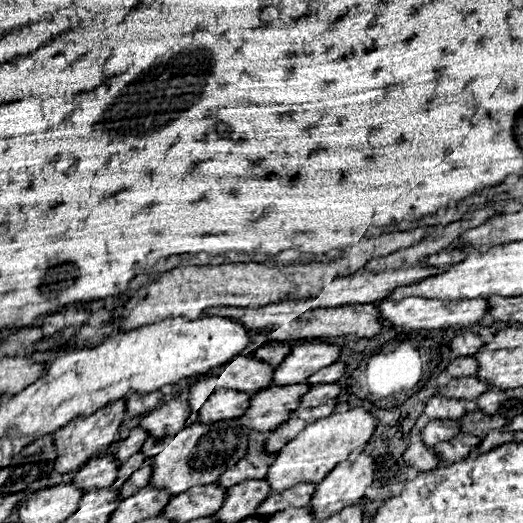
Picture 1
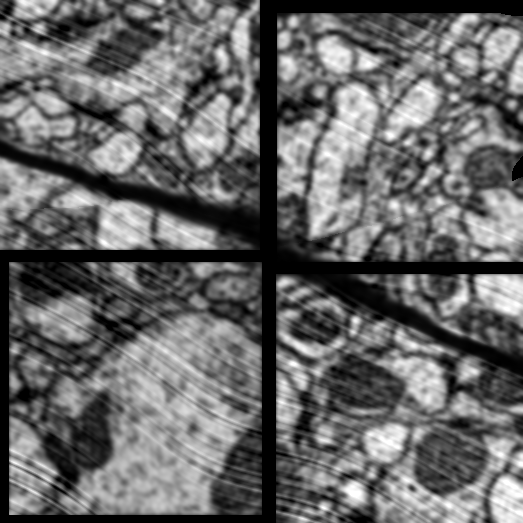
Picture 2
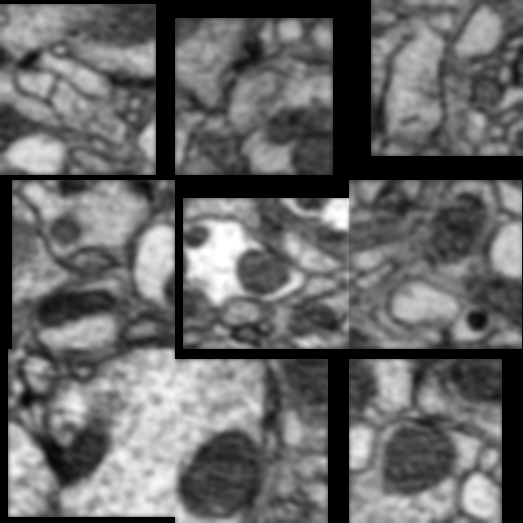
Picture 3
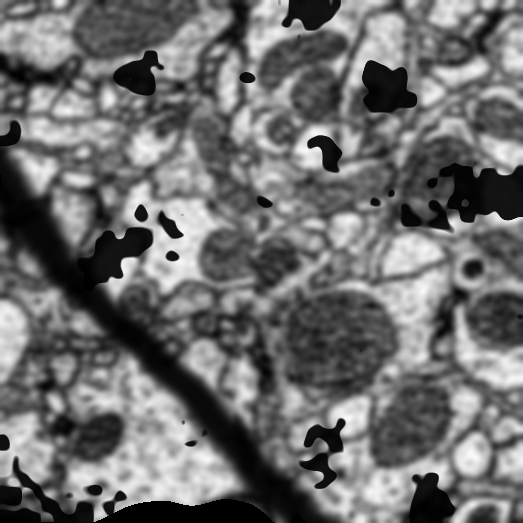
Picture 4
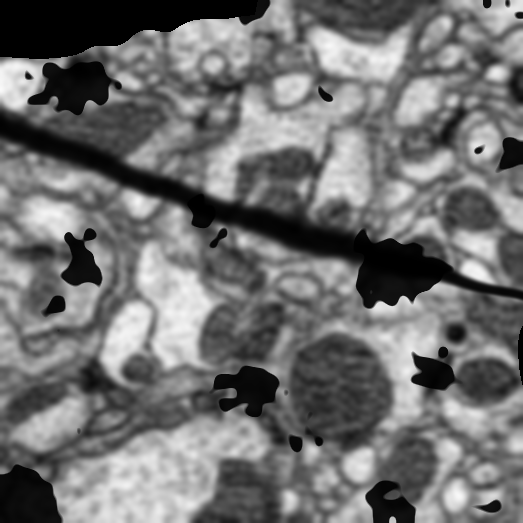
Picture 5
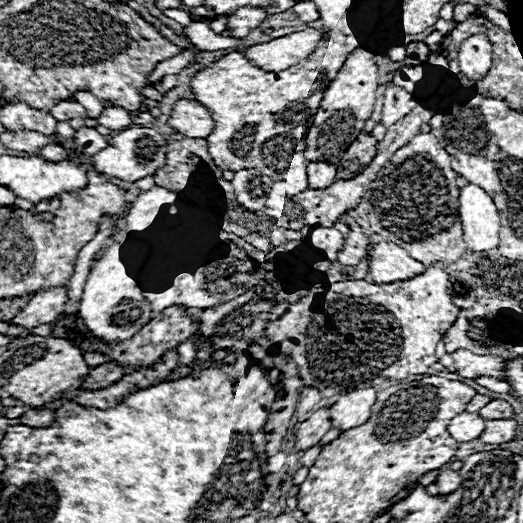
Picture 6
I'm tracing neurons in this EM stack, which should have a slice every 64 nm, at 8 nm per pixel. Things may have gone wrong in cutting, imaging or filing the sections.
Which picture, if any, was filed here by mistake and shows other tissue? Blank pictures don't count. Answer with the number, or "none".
1

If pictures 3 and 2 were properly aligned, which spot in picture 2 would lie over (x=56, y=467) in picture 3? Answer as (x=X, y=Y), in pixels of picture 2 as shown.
(x=54, y=460)

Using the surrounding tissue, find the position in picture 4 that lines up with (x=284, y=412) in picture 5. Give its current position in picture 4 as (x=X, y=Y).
(x=274, y=352)

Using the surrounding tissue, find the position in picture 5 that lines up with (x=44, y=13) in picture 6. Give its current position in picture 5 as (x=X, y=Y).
(x=70, y=119)

